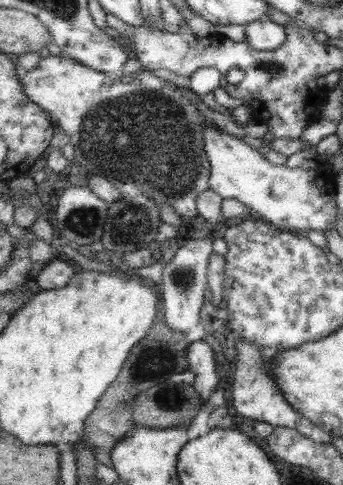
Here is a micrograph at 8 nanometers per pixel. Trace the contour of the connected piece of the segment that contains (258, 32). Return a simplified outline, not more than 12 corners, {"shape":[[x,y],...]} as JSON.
{"shape":[[270,19],[247,24],[255,49],[277,50],[287,42],[285,25]]}

